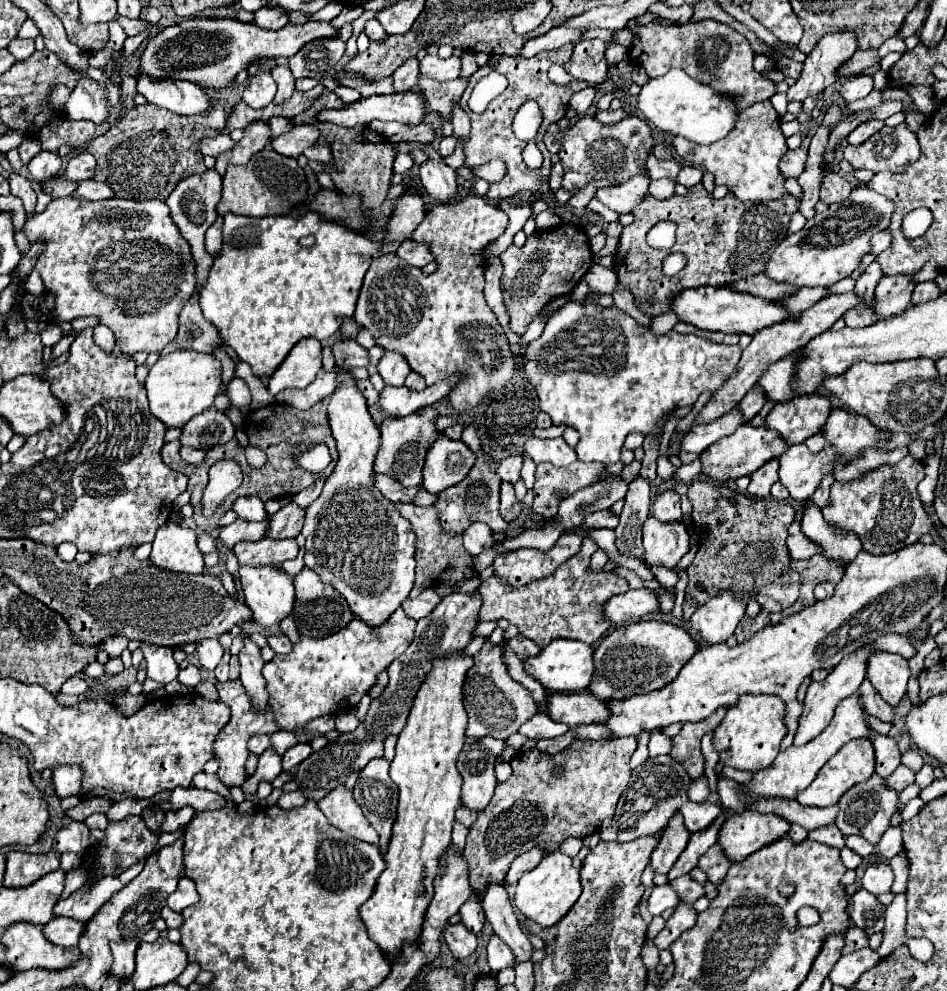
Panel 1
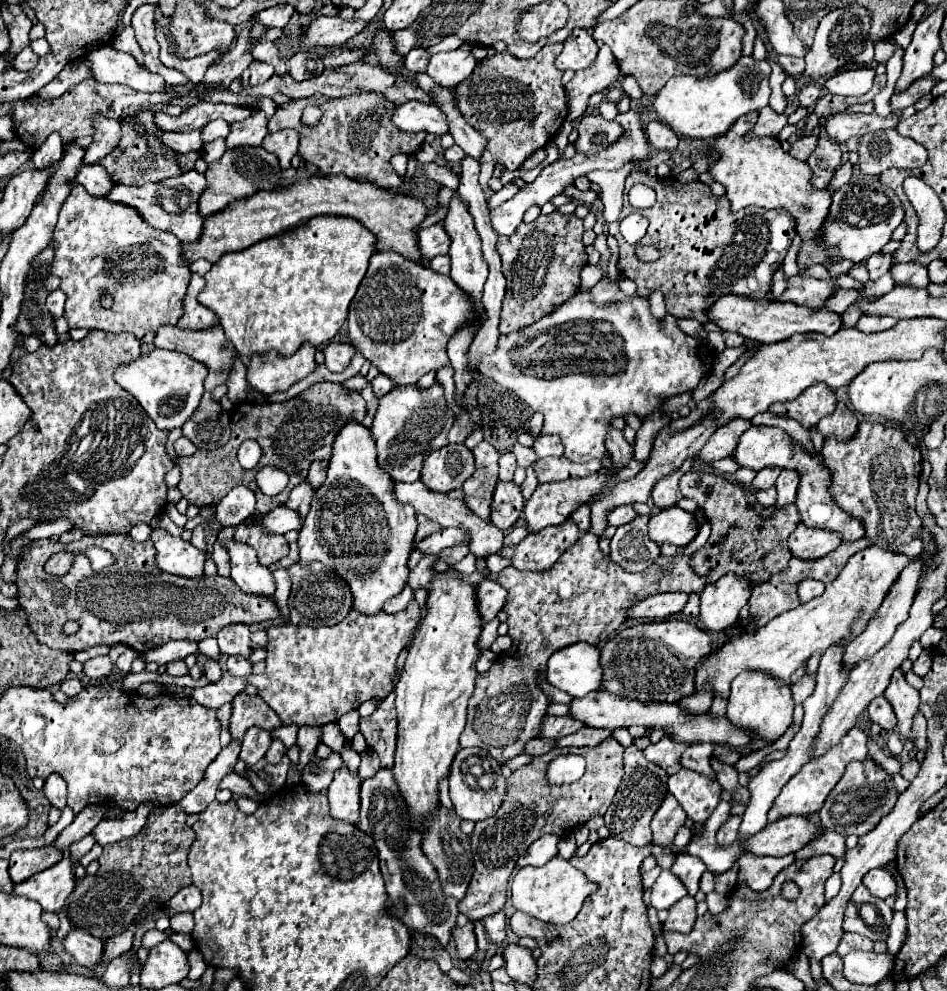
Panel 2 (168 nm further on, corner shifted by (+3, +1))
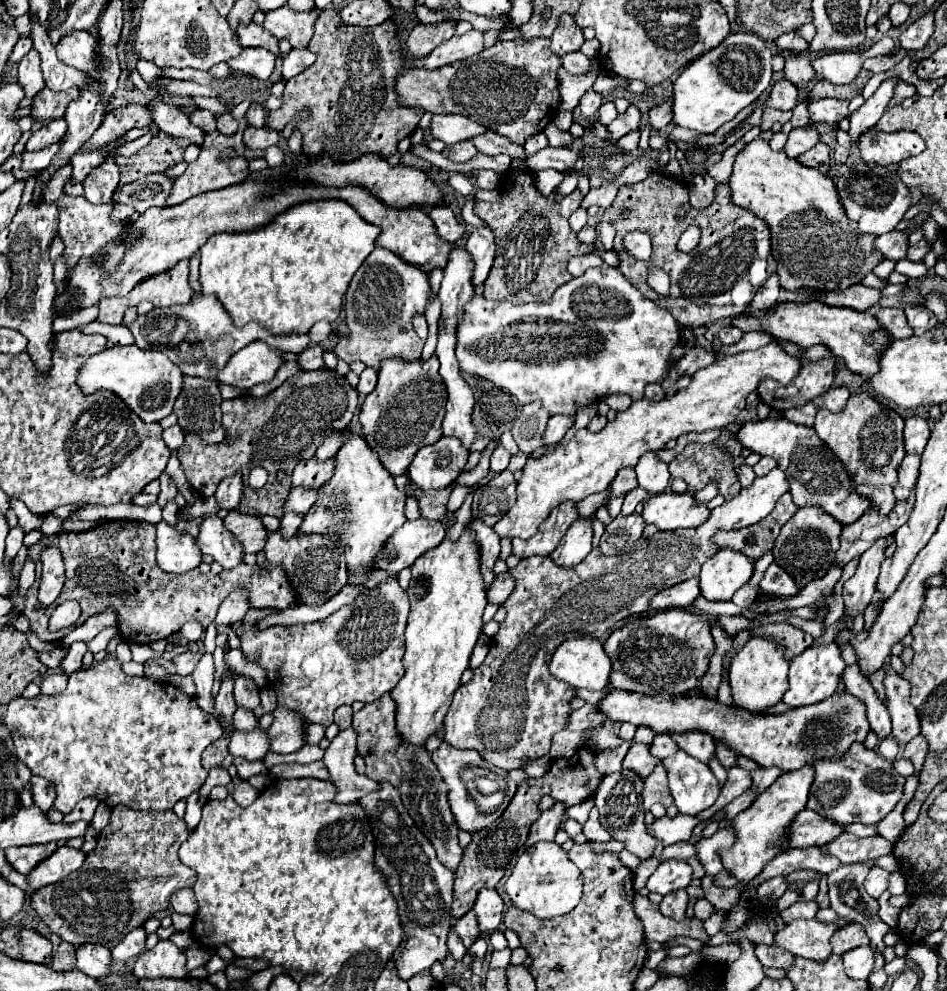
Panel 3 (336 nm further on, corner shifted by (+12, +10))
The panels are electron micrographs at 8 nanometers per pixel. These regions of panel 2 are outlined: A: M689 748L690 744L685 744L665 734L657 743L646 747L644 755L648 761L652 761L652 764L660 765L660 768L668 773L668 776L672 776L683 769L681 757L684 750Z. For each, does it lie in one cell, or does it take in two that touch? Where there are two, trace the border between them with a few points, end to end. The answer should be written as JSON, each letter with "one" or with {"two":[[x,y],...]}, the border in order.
{"A":"one"}

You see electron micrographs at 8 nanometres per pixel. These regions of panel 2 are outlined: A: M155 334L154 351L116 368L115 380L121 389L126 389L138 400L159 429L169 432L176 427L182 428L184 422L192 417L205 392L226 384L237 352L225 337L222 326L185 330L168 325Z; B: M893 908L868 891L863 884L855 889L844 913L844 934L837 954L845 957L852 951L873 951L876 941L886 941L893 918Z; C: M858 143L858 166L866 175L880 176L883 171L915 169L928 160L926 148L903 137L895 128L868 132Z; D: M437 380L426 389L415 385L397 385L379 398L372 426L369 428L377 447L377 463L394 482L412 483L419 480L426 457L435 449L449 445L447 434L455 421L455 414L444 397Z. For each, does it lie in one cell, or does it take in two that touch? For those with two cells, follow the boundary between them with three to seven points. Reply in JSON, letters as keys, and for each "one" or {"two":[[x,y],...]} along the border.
{"A":{"two":[[156,348],[185,352],[199,360],[208,371],[204,377],[204,388],[207,391]]},"B":{"two":[[847,932],[857,932],[867,936],[873,942]]},"C":"one","D":"one"}

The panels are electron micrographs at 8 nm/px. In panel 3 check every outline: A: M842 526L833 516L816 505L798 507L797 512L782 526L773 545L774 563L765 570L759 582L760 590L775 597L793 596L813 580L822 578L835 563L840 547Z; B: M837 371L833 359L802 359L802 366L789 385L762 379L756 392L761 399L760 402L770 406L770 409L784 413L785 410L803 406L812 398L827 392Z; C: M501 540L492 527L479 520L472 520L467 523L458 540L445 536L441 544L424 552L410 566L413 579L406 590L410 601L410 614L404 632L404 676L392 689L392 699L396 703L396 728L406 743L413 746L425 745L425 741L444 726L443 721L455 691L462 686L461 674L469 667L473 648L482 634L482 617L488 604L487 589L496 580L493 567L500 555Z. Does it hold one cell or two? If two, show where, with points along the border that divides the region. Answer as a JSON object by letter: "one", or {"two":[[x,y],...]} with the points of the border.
{"A":{"two":[[774,563],[779,565],[790,576],[799,591]]},"B":"one","C":{"two":[[471,522],[471,528],[480,549],[480,573],[487,587]]}}

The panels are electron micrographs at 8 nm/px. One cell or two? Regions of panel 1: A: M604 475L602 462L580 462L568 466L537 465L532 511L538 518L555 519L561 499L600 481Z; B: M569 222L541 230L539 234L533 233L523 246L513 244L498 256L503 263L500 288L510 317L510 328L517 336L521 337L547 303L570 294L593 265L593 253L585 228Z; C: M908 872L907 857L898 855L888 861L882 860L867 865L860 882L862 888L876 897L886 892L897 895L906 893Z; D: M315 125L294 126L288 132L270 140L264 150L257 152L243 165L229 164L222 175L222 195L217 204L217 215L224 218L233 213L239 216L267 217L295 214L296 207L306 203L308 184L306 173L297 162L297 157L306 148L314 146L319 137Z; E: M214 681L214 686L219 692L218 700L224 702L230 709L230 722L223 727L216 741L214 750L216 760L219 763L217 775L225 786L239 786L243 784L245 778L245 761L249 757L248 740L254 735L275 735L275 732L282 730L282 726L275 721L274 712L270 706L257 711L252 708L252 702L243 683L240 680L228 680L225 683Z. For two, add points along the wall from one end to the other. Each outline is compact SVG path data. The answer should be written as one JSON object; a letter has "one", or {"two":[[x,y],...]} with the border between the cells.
{"A":"one","B":"one","C":{"two":[[886,862],[893,873],[890,891]]},"D":{"two":[[269,145],[278,153],[296,159]]},"E":"one"}

